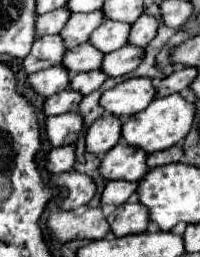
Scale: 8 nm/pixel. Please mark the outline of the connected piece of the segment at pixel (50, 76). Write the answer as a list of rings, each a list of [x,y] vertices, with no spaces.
[[[60,63],[36,73],[28,75],[28,83],[32,85],[32,89],[44,97],[50,97],[58,91],[64,91],[70,87],[70,71]]]

